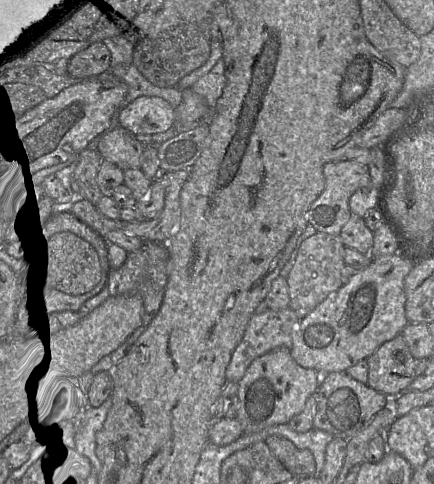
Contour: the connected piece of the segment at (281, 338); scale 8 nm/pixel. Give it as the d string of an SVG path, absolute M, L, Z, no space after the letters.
M290 308L278 311L268 309L262 314L253 314L243 338L235 348L226 368L226 381L239 383L251 362L270 351L278 348L289 348L291 351L293 330L297 327L300 320L297 314Z

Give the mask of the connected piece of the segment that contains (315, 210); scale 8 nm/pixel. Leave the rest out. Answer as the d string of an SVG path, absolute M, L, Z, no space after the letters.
M340 160L326 163L323 166L323 175L325 178L325 189L311 204L306 213L306 220L308 225L311 225L319 233L339 235L351 216L349 208L350 197L356 190L371 184L369 169L367 165Z

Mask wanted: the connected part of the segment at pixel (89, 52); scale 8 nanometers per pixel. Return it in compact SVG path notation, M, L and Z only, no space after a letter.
M94 43L75 54L67 65L71 78L85 80L110 69L110 53L103 43Z

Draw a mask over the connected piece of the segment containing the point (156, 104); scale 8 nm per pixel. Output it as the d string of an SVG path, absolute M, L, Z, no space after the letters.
M141 96L119 111L115 124L135 136L159 134L173 125L174 110L161 97Z

